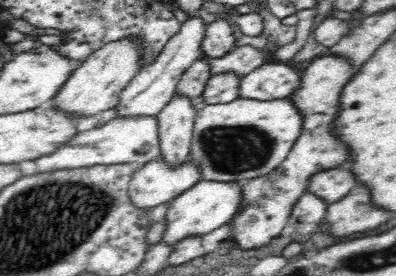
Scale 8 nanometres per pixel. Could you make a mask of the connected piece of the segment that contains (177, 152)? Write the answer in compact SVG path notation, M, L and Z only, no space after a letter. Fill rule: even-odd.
M177 91L157 113L161 155L168 161L179 163L189 157L197 111L194 99Z

